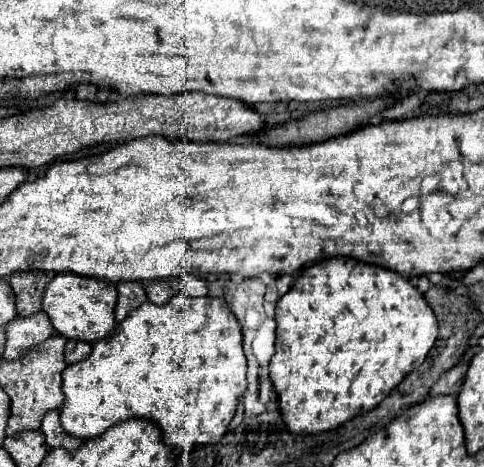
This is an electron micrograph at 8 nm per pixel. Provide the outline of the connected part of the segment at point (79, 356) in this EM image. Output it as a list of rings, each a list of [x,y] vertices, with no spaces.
[[[70,339],[70,341],[66,343],[66,349],[64,349],[64,353],[66,353],[66,361],[68,361],[68,363],[82,361],[84,357],[88,357],[90,349],[92,349],[90,343],[86,343],[86,341],[72,341],[72,339]]]

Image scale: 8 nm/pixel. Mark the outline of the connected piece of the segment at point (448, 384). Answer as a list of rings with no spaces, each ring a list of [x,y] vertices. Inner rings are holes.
[[[468,363],[456,365],[456,367],[448,369],[448,371],[438,379],[438,383],[430,389],[430,397],[442,395],[442,393],[444,393],[444,395],[458,395],[460,389],[462,389],[466,371],[468,371]]]

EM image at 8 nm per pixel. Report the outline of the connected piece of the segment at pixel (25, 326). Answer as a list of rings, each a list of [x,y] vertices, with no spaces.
[[[38,311],[30,317],[14,317],[6,325],[6,347],[4,347],[4,359],[20,359],[26,351],[30,351],[34,345],[42,343],[54,333],[54,327],[44,317],[44,311]]]

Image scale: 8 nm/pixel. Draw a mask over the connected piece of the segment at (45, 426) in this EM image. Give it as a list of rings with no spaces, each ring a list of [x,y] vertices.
[[[54,409],[54,411],[48,411],[46,415],[44,415],[44,421],[42,421],[42,433],[46,435],[46,443],[48,443],[48,447],[62,447],[62,449],[78,449],[82,443],[84,443],[84,439],[80,439],[80,437],[72,437],[72,435],[68,435],[64,429],[62,429],[62,425],[60,425],[60,413]]]

